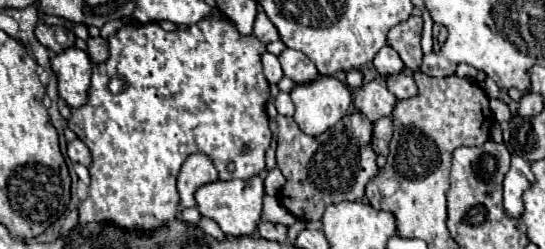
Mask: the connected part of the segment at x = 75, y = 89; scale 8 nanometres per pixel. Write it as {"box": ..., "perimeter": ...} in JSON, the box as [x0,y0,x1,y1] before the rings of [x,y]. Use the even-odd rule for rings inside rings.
{"box":[50,48,92,108],"perimeter":[[[66,48],[50,58],[50,66],[58,78],[58,94],[70,106],[76,108],[86,102],[90,86],[92,62],[80,48]]]}

